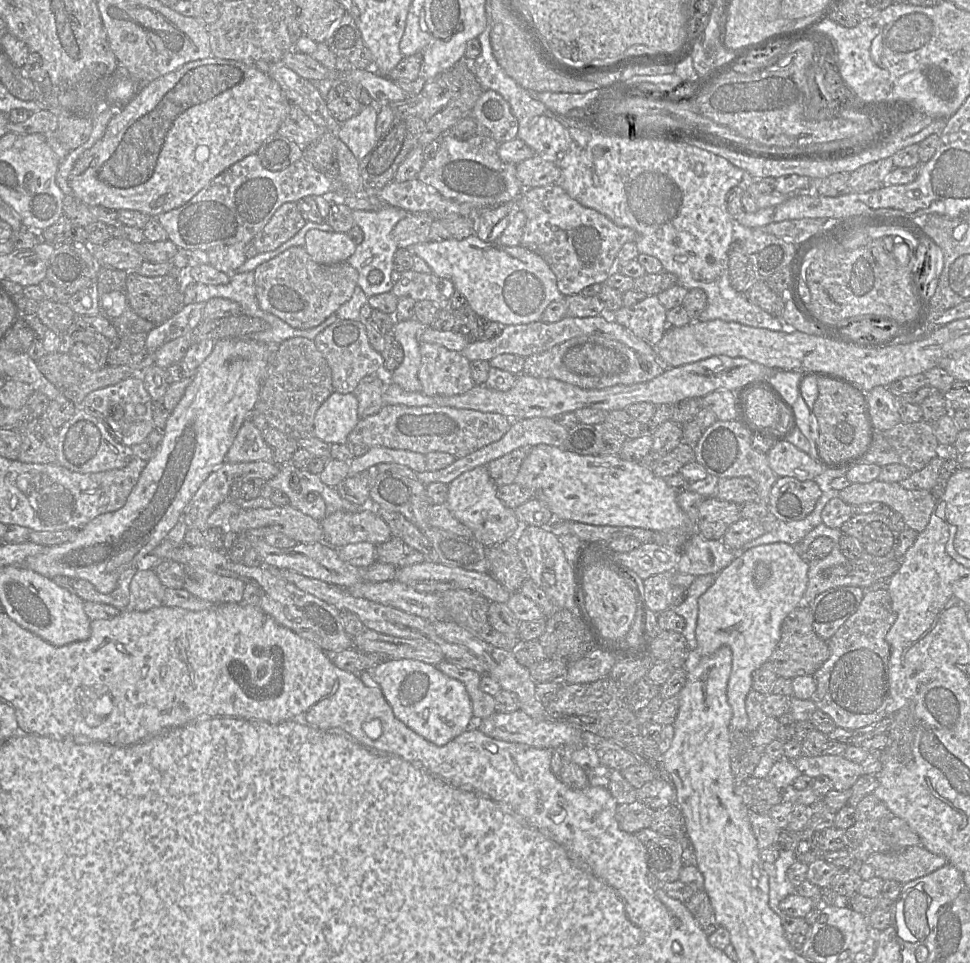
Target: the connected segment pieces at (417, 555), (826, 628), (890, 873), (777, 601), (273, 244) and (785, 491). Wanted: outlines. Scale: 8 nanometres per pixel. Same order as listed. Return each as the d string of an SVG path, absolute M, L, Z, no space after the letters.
M392 536L388 541L377 545L376 561L401 568L427 560L421 552L410 547L403 540Z
M856 586L831 588L809 604L812 626L819 638L828 642L842 624L857 610L864 590Z
M922 845L872 854L865 862L873 867L875 876L901 884L926 876L948 863L945 857L928 851Z
M780 542L755 546L736 557L717 574L714 583L699 597L695 656L709 656L722 646L728 646L732 652L732 667L727 684L727 699L732 708L730 732L748 731L746 697L752 690L753 673L766 663L774 652L780 640L781 624L802 604L807 584L808 564L802 559L798 548Z
M297 203L283 204L264 228L254 237L251 245L259 252L270 252L296 235L308 222Z
M778 477L770 491L768 510L771 517L781 521L802 520L813 511L820 496L814 480Z

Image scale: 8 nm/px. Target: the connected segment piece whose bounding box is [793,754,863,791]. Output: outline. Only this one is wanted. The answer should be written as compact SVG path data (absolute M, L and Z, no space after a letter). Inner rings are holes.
M825 755L816 757L800 756L793 761L803 775L817 778L827 776L835 790L848 790L863 775L861 765L848 760L843 755Z

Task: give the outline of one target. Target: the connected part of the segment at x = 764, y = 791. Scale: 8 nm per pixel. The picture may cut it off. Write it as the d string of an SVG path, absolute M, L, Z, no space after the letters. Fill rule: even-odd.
M751 776L735 786L734 792L740 796L750 813L768 814L770 810L787 799L789 790L780 790L768 778Z

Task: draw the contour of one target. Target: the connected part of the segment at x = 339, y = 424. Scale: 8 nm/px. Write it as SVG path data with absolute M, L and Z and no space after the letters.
M333 392L316 412L315 437L328 444L347 444L348 435L359 420L354 393Z

